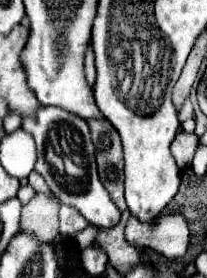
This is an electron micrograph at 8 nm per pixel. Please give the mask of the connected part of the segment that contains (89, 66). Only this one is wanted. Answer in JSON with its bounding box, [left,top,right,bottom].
[84,44,96,86]

